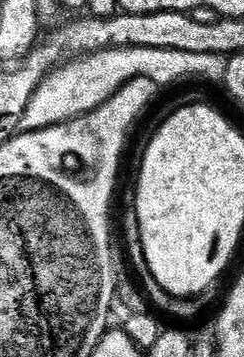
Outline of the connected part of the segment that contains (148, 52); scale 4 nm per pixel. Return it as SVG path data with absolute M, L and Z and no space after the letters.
M128 47L104 49L89 53L87 57L75 57L53 69L36 87L28 107L20 118L20 130L24 133L40 131L65 121L76 119L88 111L96 111L120 87L137 77L152 79L159 87L174 85L185 77L203 77L206 81L221 82L226 75L227 58L220 55L191 55L189 51L156 51L156 47Z

